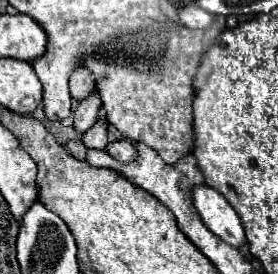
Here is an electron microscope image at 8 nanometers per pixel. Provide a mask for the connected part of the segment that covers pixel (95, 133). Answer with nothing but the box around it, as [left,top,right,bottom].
[82,121,108,149]

